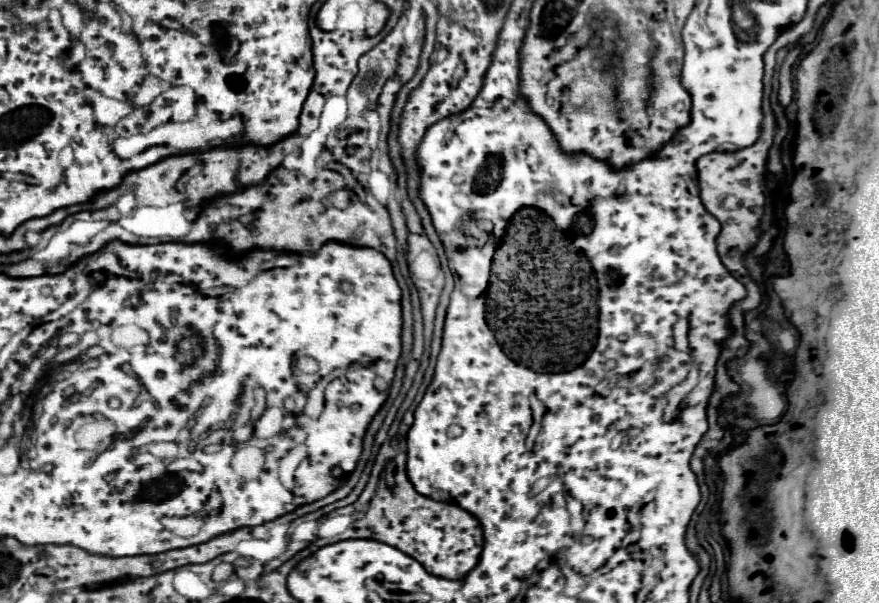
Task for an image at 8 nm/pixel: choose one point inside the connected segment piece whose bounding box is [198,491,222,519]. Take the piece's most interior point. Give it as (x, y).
(214, 504)

